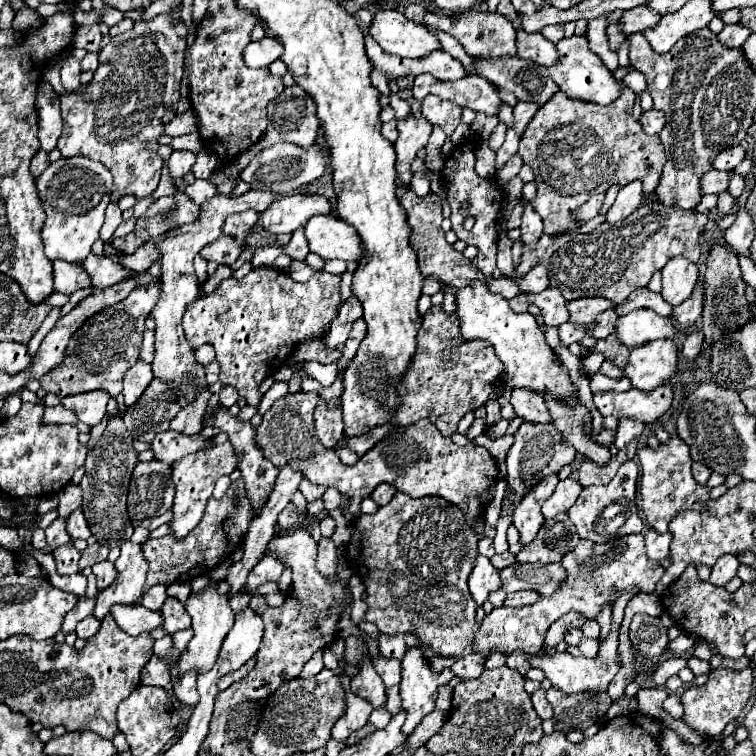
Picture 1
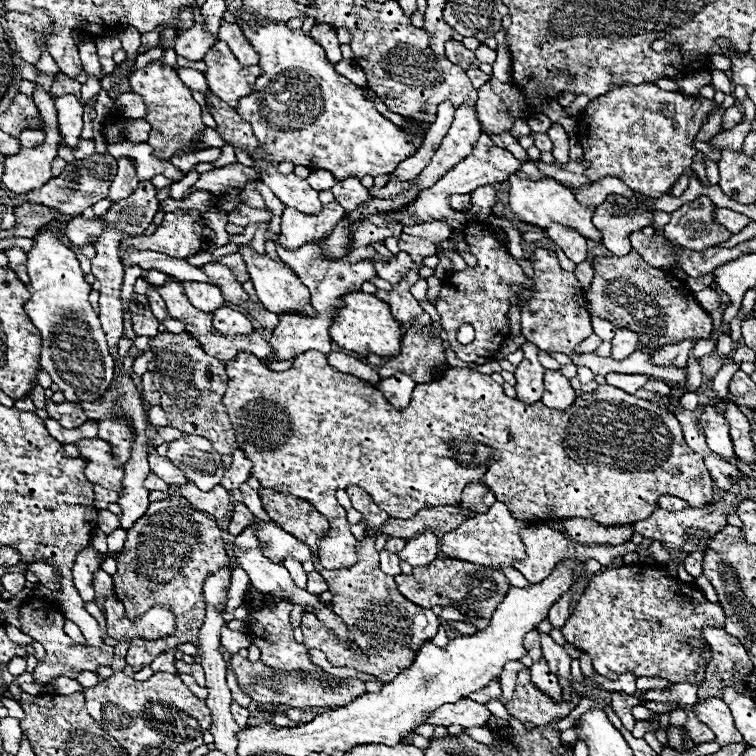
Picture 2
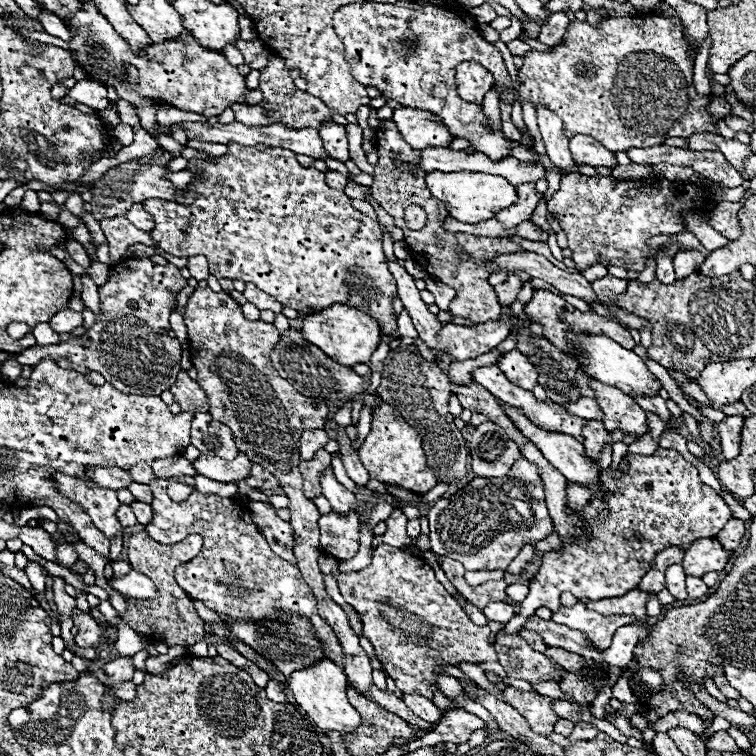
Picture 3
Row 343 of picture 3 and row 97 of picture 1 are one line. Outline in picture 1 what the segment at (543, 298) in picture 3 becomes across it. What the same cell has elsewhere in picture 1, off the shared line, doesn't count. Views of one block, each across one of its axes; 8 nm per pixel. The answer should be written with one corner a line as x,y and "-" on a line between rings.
620,80
620,96
610,106
572,100
564,92
556,92
530,120
522,138
520,150
524,164
534,170
536,196
530,200
534,212
544,220
544,234
566,234
582,226
576,210
598,192
606,192
612,184
628,184
636,178
644,182
646,198
656,190
660,170
666,162
660,138
648,136
640,122
632,116
634,92

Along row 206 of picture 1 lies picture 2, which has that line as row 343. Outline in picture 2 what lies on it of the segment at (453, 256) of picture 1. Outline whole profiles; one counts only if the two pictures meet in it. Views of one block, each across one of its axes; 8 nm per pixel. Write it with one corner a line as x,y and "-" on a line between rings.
428,324
424,328
410,326
404,334
402,352
378,368
378,374
380,378
390,378
402,372
408,374
416,384
428,384
438,380
444,370
448,370
448,362
444,358
442,340

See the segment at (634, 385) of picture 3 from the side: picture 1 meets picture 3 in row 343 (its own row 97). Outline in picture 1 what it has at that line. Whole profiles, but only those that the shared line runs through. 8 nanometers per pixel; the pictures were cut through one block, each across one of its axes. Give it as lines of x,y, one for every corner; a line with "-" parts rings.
572,36
562,38
556,42
558,50
558,62
548,68
548,76
556,82
556,86
574,100
586,100
596,104
610,104
618,98
618,82
614,80
612,72
602,64
602,60
588,48
588,40
584,36

